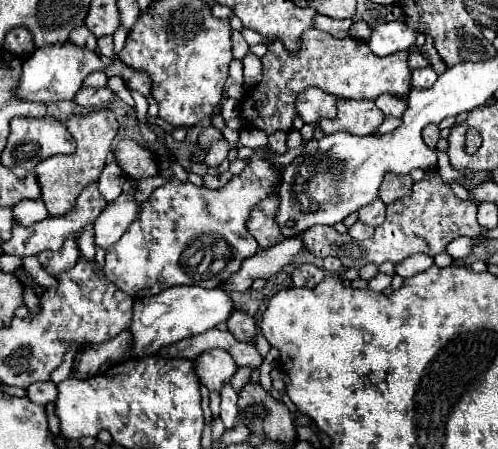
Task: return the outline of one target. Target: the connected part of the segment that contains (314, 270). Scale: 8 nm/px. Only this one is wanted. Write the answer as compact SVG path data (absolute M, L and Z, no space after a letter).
M304 263L304 265L296 267L296 271L292 273L294 287L308 287L308 289L316 287L324 277L326 277L326 271L312 263Z

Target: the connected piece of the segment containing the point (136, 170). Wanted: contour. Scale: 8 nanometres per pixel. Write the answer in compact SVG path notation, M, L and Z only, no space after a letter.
M120 141L114 151L114 159L132 179L152 177L158 173L154 155L148 149L140 147L136 141Z

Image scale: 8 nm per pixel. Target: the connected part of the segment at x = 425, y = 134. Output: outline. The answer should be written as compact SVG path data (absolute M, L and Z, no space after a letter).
M438 125L426 127L426 131L422 131L422 139L424 139L424 143L426 143L428 147L436 149L436 143L438 143L438 139L440 139L440 129L438 129Z

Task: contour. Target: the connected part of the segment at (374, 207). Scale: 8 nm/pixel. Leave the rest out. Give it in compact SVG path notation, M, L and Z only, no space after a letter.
M374 199L374 203L362 207L362 211L358 211L358 213L360 213L362 223L378 227L384 223L384 211L386 211L386 205L380 199Z

